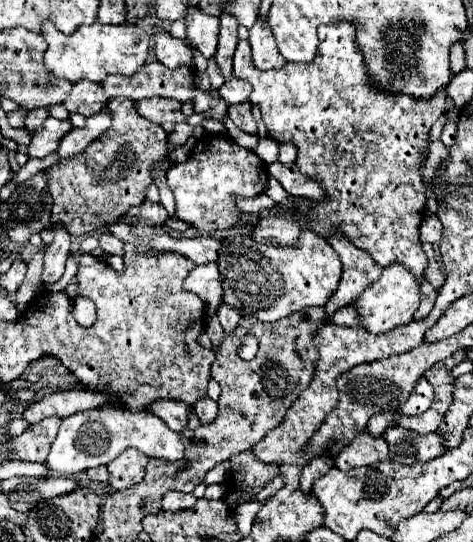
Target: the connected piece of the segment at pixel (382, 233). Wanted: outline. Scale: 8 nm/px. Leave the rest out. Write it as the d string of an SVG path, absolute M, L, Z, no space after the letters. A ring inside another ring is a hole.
M333 23L319 27L319 53L313 63L287 63L279 71L257 71L251 61L251 47L247 41L239 41L233 57L233 75L249 81L253 85L251 103L259 105L263 121L269 129L269 135L277 143L293 143L299 147L299 159L295 161L297 169L315 179L323 189L325 197L313 201L309 207L299 207L289 199L283 199L277 207L281 211L297 209L303 217L297 221L287 215L265 217L259 221L259 227L253 233L253 239L259 243L271 243L275 247L297 247L301 231L309 229L323 239L329 239L335 231L349 239L357 249L369 253L369 257L381 265L401 263L417 279L421 279L427 257L419 241L419 225L425 217L425 189L421 177L421 165L425 163L423 151L427 149L429 131L433 123L445 113L445 91L439 91L429 101L413 99L409 95L383 95L367 81L367 71L363 55L355 45L355 27L349 23Z

